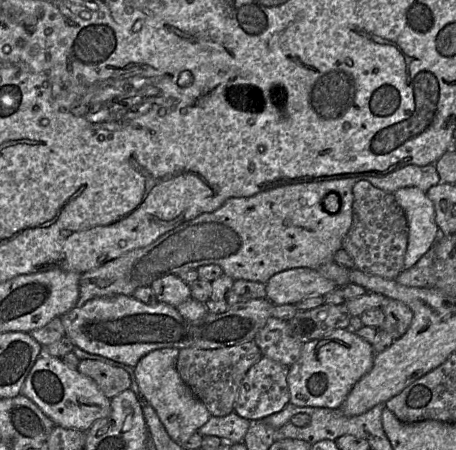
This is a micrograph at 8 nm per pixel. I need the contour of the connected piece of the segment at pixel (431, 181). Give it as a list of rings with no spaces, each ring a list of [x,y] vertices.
[[[435,164],[407,165],[384,176],[365,177],[364,180],[391,194],[403,187],[417,187],[426,193],[430,187],[440,183]]]

